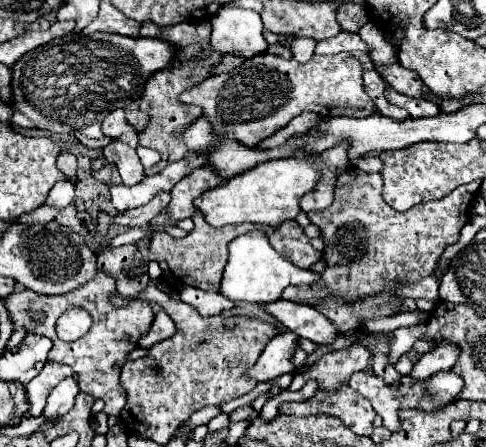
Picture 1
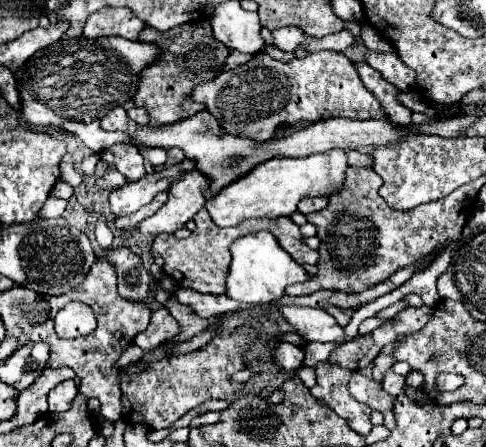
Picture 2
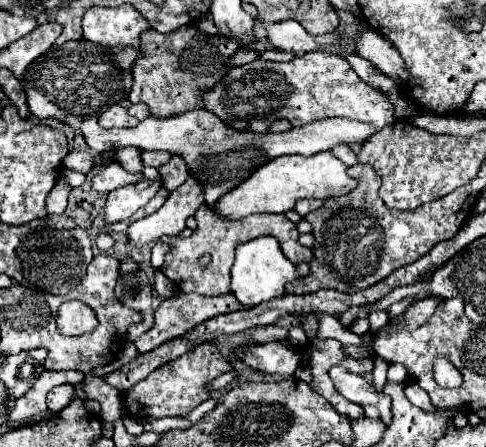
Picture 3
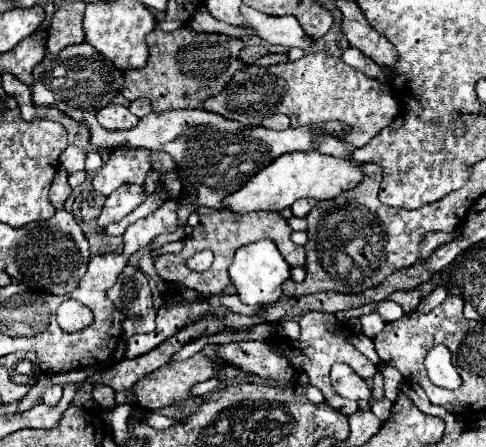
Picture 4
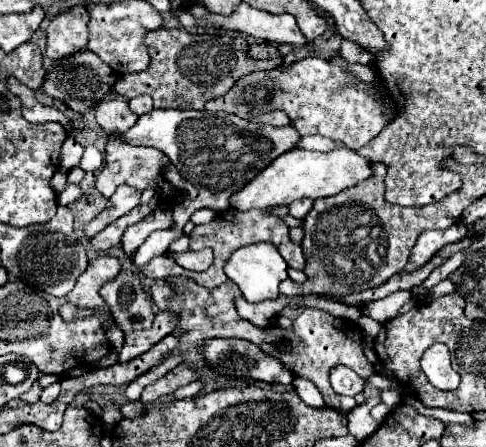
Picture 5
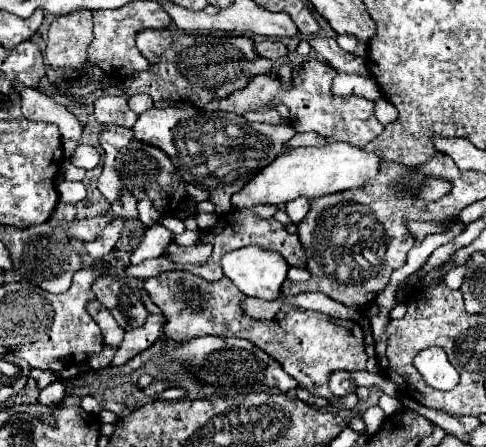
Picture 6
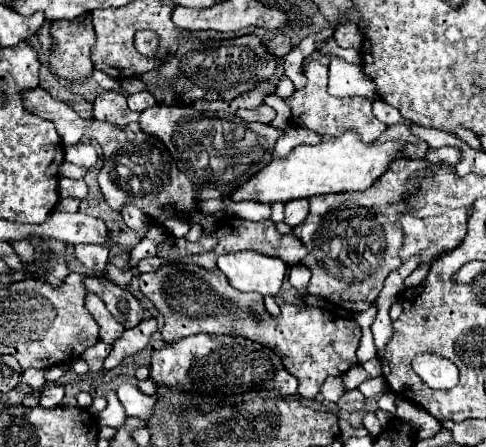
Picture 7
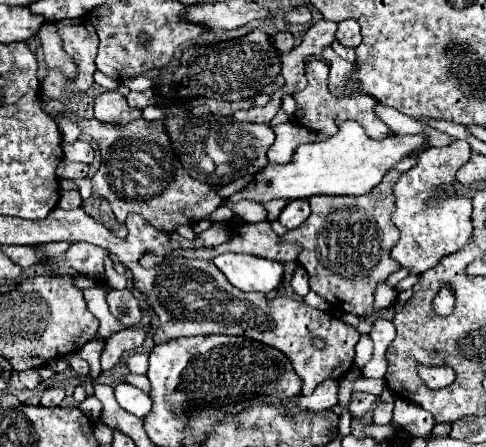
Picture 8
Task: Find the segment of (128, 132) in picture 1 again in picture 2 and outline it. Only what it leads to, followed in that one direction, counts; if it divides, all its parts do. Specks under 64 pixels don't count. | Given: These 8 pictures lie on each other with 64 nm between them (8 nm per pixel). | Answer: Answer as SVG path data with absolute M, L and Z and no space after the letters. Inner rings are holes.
M122 106L112 108L112 110L100 120L100 126L102 126L104 130L122 130L122 132L128 132L128 134L134 134L134 130L138 128L138 126L134 124L134 120L128 118L128 114L126 114L126 110L124 110Z

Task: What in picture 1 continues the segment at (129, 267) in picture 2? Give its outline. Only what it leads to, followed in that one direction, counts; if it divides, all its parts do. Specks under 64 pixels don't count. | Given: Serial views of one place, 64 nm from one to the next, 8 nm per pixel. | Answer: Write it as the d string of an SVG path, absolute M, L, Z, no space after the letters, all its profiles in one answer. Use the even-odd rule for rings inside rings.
M134 244L100 252L98 268L116 278L116 290L120 292L120 296L136 298L150 282L148 264Z

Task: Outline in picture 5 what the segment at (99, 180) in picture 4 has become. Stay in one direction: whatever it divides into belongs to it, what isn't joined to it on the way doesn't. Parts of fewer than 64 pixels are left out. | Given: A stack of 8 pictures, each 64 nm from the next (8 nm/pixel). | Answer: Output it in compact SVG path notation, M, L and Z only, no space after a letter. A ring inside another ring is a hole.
M112 132L106 140L106 152L104 168L98 176L98 180L96 180L96 188L106 198L110 198L120 184L128 184L128 186L136 188L138 192L144 192L146 188L152 188L160 196L164 206L172 206L172 202L178 196L178 190L164 178L164 170L166 170L166 164L170 160L160 150L148 148L148 146L132 146L132 144L120 140L120 132Z

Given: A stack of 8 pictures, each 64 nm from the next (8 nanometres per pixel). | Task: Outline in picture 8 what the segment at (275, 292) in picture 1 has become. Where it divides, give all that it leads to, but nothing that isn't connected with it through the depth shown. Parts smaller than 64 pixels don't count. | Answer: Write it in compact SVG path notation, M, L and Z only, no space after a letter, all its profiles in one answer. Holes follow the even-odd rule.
M220 254L214 258L218 270L228 282L244 292L272 292L282 278L282 264L248 256L248 254Z

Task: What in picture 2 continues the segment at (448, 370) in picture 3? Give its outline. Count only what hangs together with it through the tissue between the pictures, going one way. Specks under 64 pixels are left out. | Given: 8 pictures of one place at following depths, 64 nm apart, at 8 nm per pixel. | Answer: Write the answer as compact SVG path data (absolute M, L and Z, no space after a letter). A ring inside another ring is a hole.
M454 373L438 374L436 386L438 390L456 390L462 386L462 376Z

